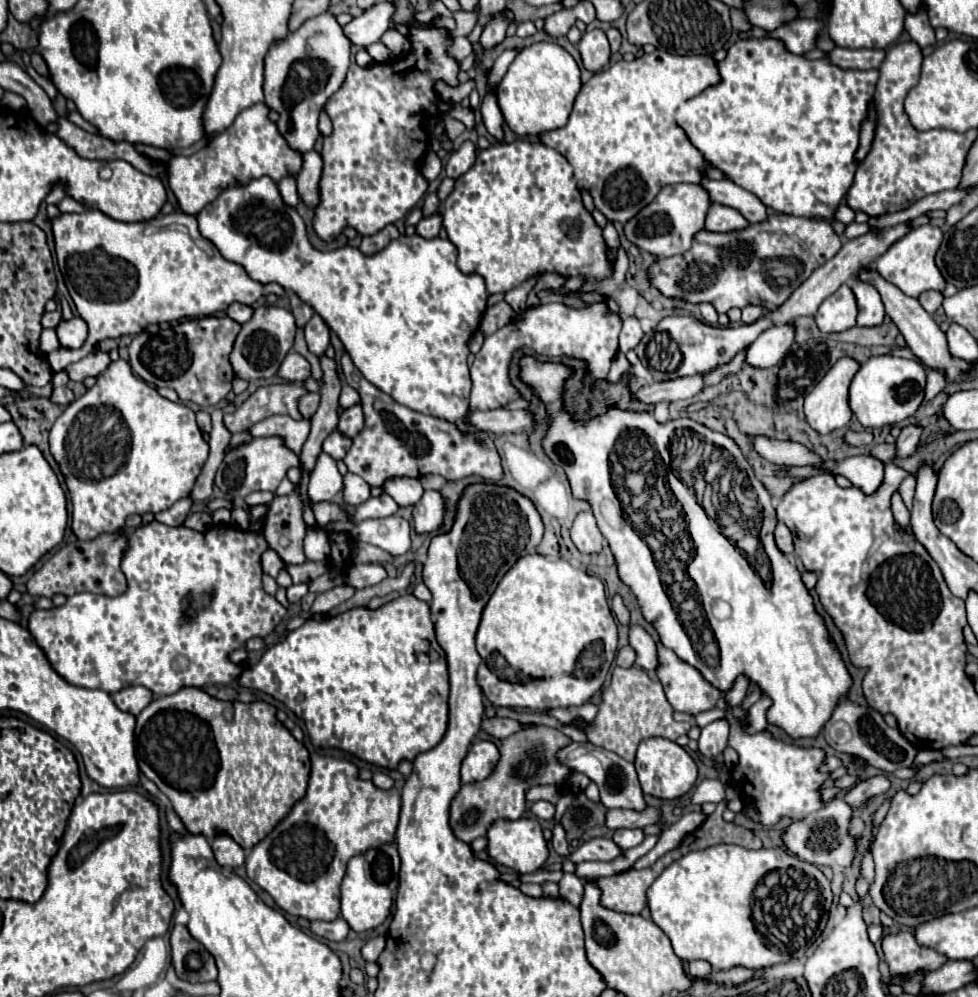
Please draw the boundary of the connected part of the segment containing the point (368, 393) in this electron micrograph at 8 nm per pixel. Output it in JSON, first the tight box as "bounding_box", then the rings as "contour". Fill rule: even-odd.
{"bounding_box":[341,353,503,487],"contour":[[[347,353],[341,355],[341,369],[345,381],[361,395],[361,407],[365,413],[365,429],[353,439],[353,445],[343,461],[351,473],[363,477],[371,487],[381,487],[391,477],[423,477],[427,473],[439,473],[445,479],[473,475],[483,481],[499,481],[503,477],[501,459],[489,435],[465,433],[449,421],[399,405],[387,393],[371,385]]]}

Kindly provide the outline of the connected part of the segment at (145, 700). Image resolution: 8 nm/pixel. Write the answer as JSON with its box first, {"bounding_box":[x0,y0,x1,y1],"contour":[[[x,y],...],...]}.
{"bounding_box":[111,685,153,715],"contour":[[[135,685],[125,687],[125,689],[117,691],[117,693],[113,693],[111,697],[113,697],[115,705],[117,705],[121,711],[131,713],[131,715],[141,713],[141,709],[145,709],[145,705],[149,705],[149,703],[153,701],[153,693],[151,693],[149,689],[145,689],[145,687],[135,687]]]}

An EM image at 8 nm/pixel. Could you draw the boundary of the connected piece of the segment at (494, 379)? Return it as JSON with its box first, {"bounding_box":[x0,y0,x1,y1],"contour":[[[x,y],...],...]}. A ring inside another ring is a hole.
{"bounding_box":[469,301,621,411],"contour":[[[605,301],[587,305],[583,309],[567,307],[565,303],[547,303],[533,309],[527,309],[521,313],[515,321],[501,327],[493,335],[485,337],[485,343],[481,351],[475,355],[475,361],[471,365],[471,397],[469,405],[481,411],[487,409],[499,409],[505,403],[517,399],[515,387],[509,385],[507,367],[513,357],[513,353],[535,353],[539,357],[579,357],[589,363],[589,377],[591,379],[603,379],[609,373],[611,361],[615,353],[619,351],[619,337],[621,331],[621,315],[611,311]]]}

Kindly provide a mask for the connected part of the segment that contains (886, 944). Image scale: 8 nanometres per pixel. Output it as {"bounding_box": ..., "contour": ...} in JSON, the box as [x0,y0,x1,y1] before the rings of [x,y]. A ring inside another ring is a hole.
{"bounding_box":[883,931,945,975],"contour":[[[911,931],[889,933],[883,937],[883,955],[895,975],[909,975],[917,969],[935,971],[945,963],[945,957],[933,949],[917,945]]]}

